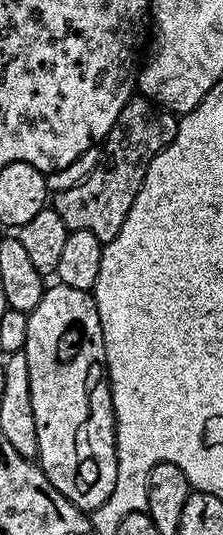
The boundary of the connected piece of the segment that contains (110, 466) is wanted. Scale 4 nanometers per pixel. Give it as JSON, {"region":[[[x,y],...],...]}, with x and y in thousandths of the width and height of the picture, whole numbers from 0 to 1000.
{"region":[[[247,529],[211,536],[206,548],[179,557],[179,564],[126,587],[126,632],[108,652],[126,669],[126,714],[143,721],[143,774],[161,774],[161,826],[170,828],[166,865],[188,882],[287,923],[372,953],[453,950],[462,938],[502,923],[520,908],[520,879],[529,877],[529,836],[511,830],[511,761],[493,742],[493,705],[475,699],[475,649],[466,647],[466,624],[448,609],[448,587],[417,551],[377,542],[323,542],[323,535],[287,535]]]}

